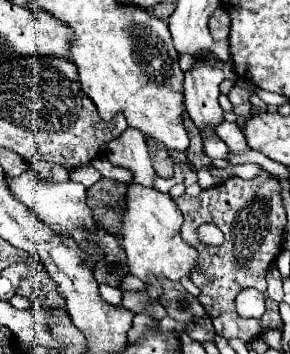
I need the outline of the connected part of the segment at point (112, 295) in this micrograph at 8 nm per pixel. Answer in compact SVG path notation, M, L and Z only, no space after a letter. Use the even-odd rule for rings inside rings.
M100 284L100 296L102 296L108 304L120 304L120 302L122 302L122 292L120 292L118 288L112 288L112 286Z

